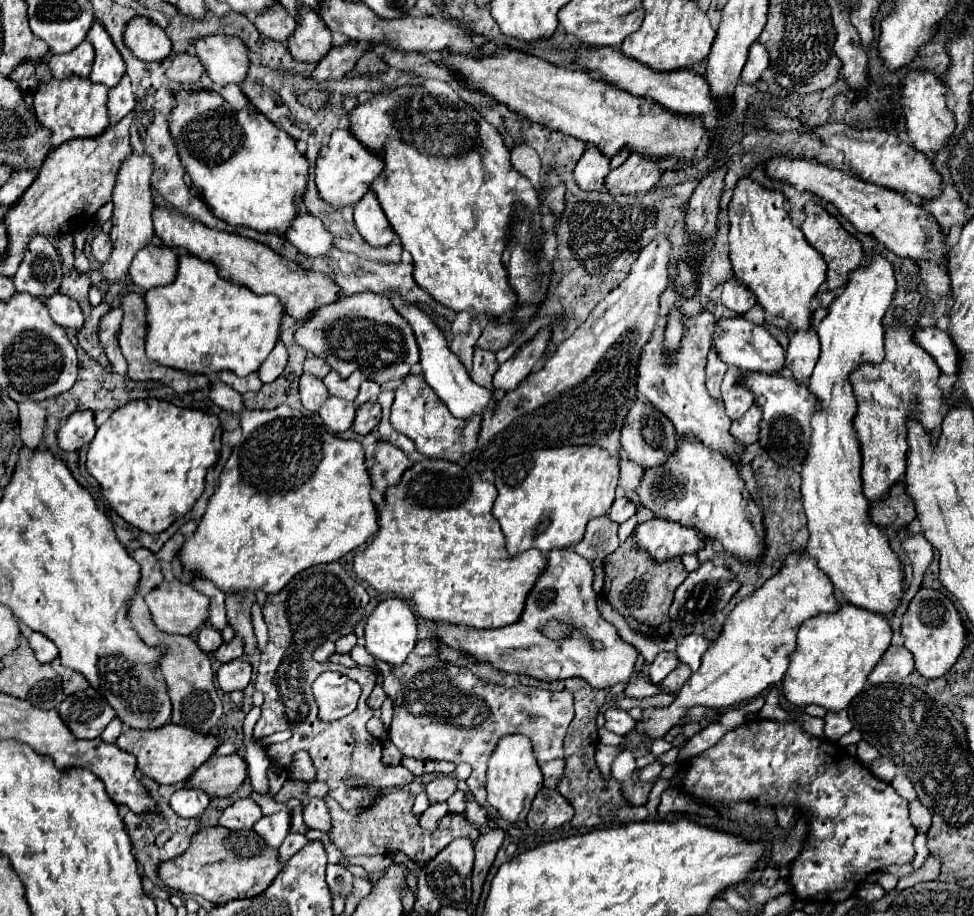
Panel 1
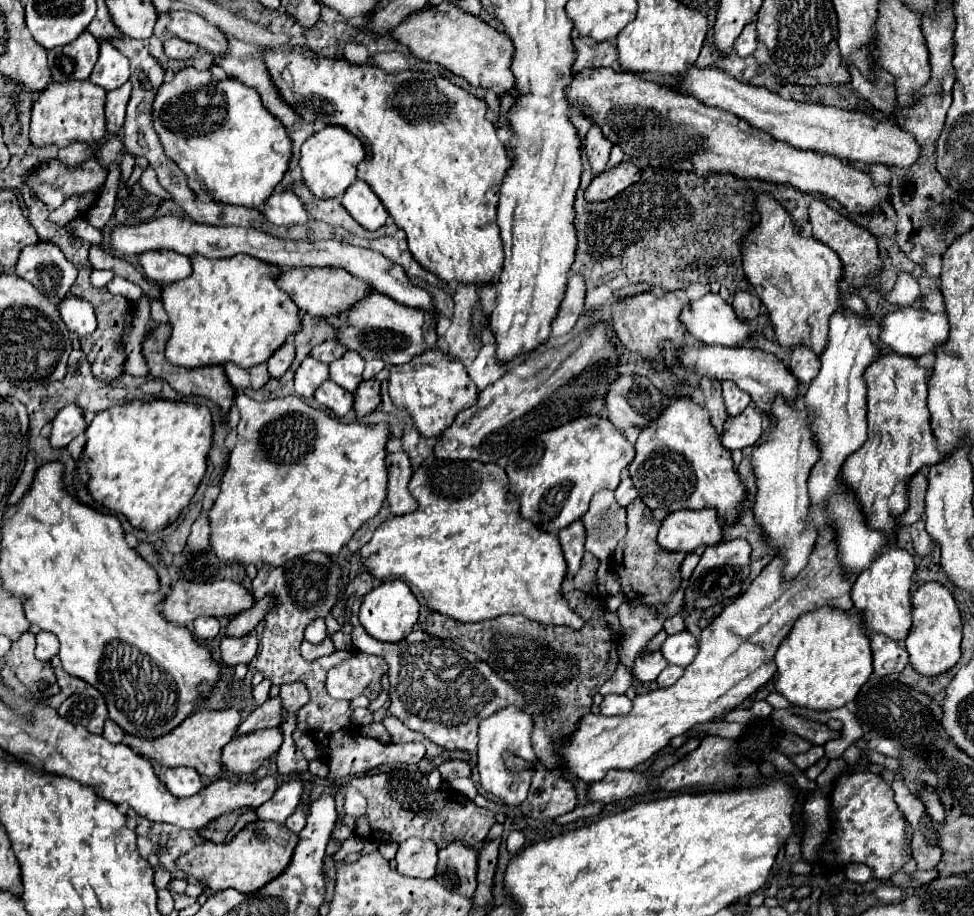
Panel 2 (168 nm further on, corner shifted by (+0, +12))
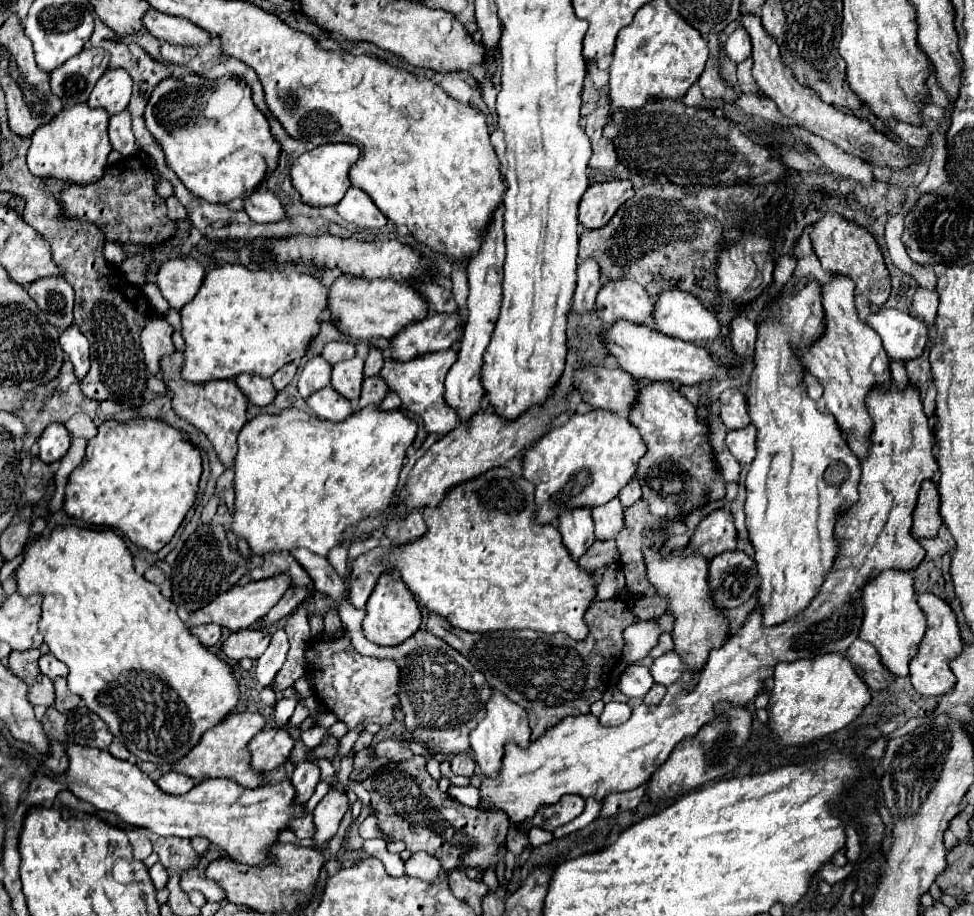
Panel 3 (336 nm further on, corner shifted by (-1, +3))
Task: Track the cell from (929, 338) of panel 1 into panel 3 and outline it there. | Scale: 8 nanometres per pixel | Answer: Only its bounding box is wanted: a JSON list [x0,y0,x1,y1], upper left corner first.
[866,307,928,359]

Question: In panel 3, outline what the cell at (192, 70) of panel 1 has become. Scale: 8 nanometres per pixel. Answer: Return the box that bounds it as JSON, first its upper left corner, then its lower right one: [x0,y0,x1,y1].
[162,43,196,63]

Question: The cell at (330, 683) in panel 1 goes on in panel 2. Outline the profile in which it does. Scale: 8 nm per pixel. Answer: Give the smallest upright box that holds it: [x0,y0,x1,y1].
[325,652,387,700]

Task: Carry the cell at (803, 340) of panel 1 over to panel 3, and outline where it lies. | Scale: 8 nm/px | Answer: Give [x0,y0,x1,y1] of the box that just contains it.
[804,373,824,401]

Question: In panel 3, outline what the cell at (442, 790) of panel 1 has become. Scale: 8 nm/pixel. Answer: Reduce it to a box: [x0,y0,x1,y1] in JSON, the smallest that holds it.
[450,753,476,777]

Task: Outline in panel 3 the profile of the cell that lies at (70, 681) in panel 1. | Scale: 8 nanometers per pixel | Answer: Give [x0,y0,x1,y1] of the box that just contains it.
[54,677,80,713]

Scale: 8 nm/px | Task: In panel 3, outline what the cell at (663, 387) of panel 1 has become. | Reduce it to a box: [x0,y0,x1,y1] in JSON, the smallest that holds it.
[596,281,652,325]

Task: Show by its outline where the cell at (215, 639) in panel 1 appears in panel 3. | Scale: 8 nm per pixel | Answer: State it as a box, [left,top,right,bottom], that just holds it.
[190,625,222,647]

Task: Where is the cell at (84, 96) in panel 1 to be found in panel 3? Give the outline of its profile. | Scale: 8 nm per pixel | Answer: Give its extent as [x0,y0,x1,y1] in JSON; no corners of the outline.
[28,103,112,185]

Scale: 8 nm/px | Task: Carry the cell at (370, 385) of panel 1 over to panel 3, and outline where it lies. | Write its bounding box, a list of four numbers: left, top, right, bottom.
[364,345,384,377]

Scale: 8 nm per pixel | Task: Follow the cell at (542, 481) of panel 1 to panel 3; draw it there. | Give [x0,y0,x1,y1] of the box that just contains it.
[524,409,646,525]

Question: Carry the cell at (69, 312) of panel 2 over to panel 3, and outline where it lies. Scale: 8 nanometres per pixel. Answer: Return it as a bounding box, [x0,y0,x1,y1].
[60,325,90,381]

